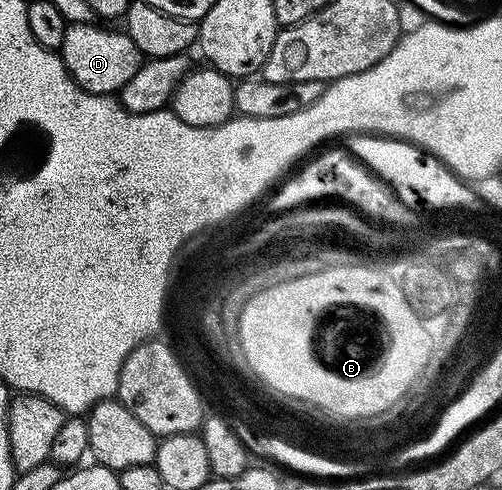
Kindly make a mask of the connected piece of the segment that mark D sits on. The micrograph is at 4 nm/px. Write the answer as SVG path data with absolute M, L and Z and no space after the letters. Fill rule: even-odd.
M99 23L70 24L63 35L59 50L61 58L65 60L69 76L88 93L120 94L127 79L131 79L131 75L135 75L143 63L139 47L135 47L135 43L131 43L129 36L120 28L113 28L117 27L104 27Z

